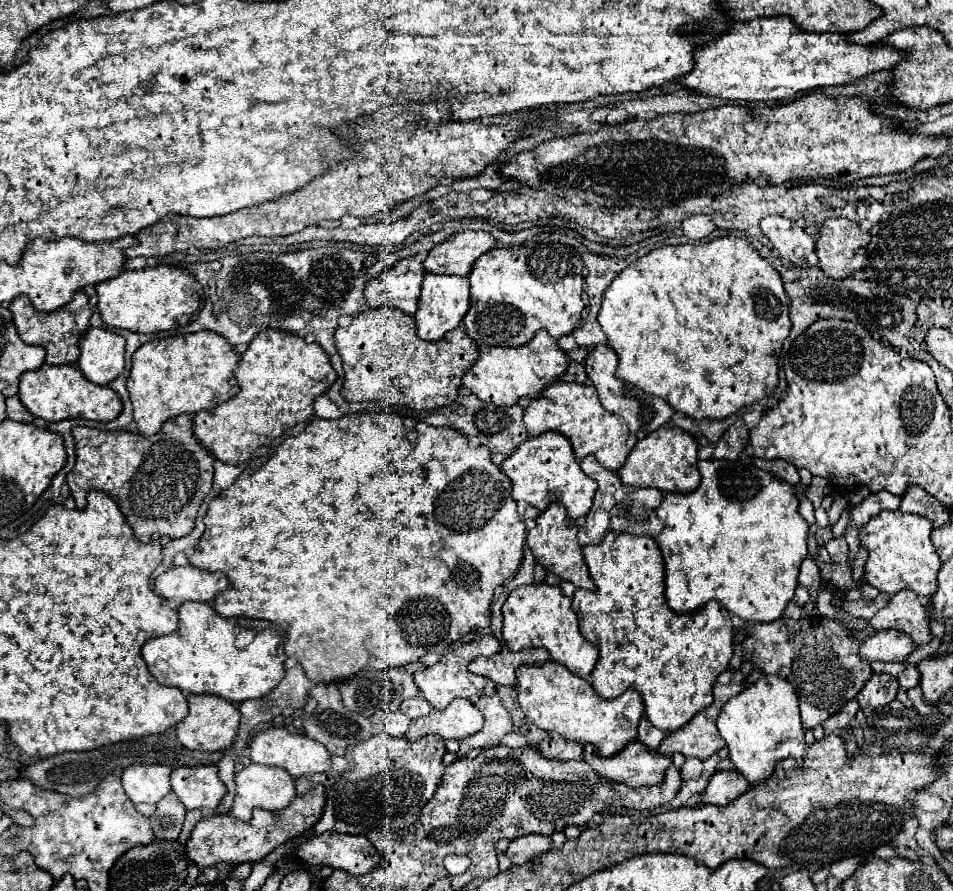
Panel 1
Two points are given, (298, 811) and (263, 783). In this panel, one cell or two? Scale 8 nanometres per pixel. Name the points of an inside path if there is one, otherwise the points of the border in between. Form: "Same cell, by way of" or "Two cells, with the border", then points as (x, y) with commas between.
Two cells, with the border (248, 822), (257, 808), (280, 812), (282, 809), (287, 809), (288, 805), (291, 805), (292, 801), (297, 797)

